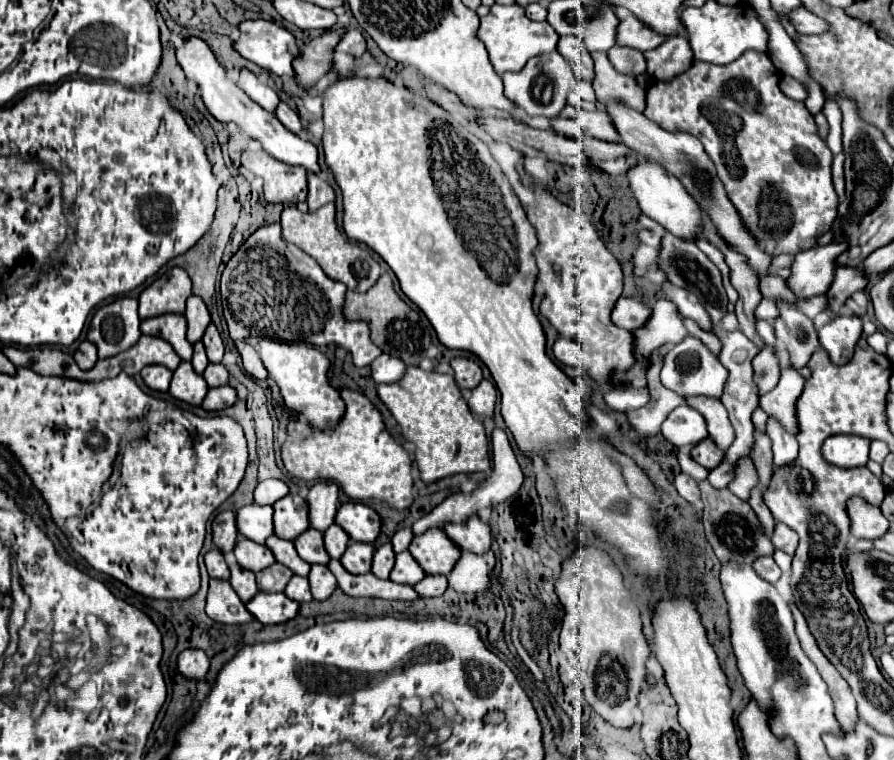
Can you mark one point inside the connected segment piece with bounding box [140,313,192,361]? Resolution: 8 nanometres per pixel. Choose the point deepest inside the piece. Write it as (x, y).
(172, 328)

